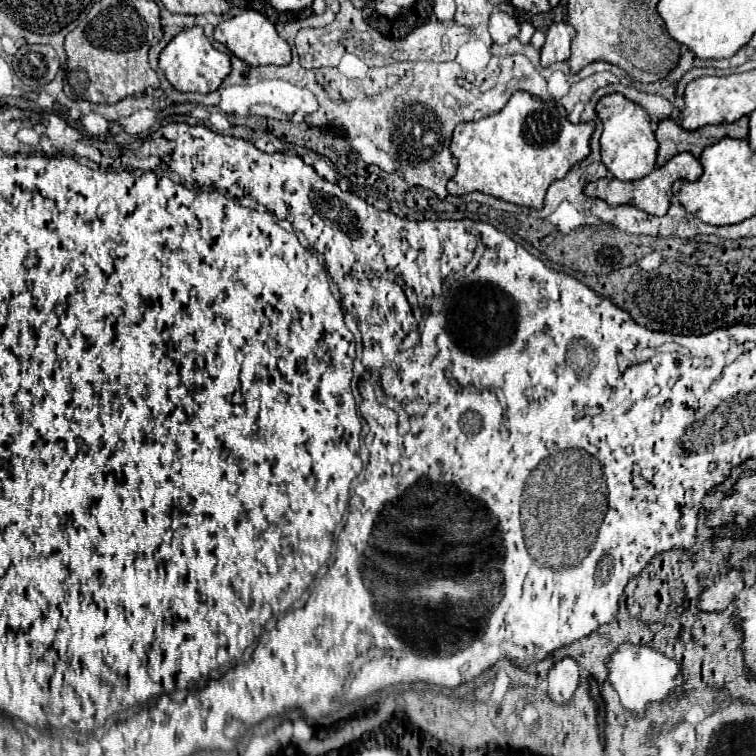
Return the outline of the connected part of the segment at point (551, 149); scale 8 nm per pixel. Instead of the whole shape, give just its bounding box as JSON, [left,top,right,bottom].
[447,92,595,210]

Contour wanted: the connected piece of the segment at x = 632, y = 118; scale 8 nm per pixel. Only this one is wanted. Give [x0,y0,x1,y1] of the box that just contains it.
[595,94,657,180]

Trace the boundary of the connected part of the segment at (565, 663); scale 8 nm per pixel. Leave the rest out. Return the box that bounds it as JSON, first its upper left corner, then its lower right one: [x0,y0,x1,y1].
[547,658,579,704]

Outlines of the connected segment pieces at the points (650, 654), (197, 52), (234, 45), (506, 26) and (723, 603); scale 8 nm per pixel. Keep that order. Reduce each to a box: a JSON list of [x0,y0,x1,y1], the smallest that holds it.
[[607,644,683,712],[159,26,231,92],[215,10,291,66],[489,12,519,44],[699,570,743,612]]

